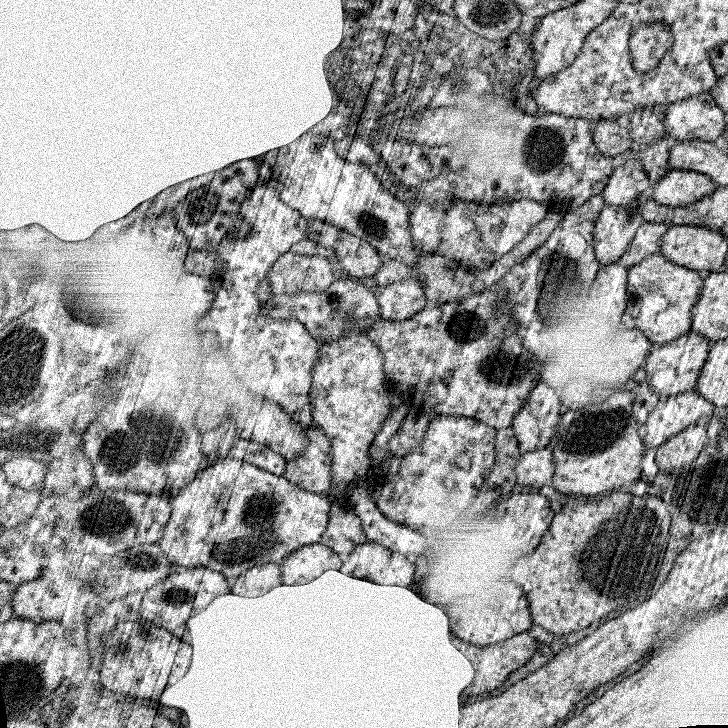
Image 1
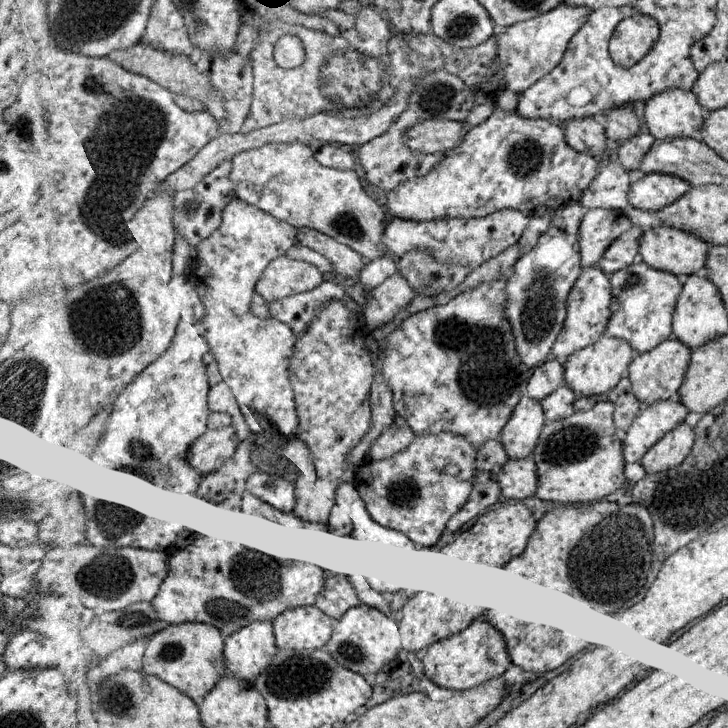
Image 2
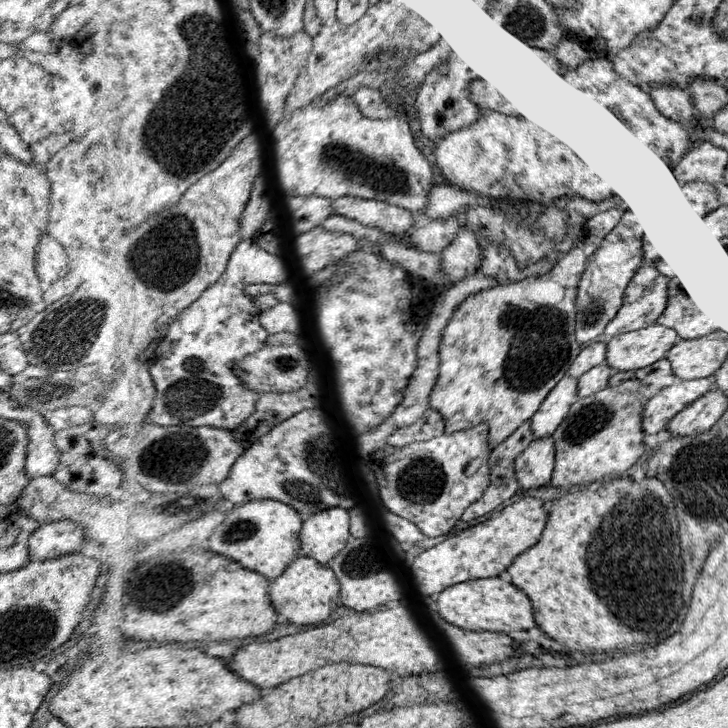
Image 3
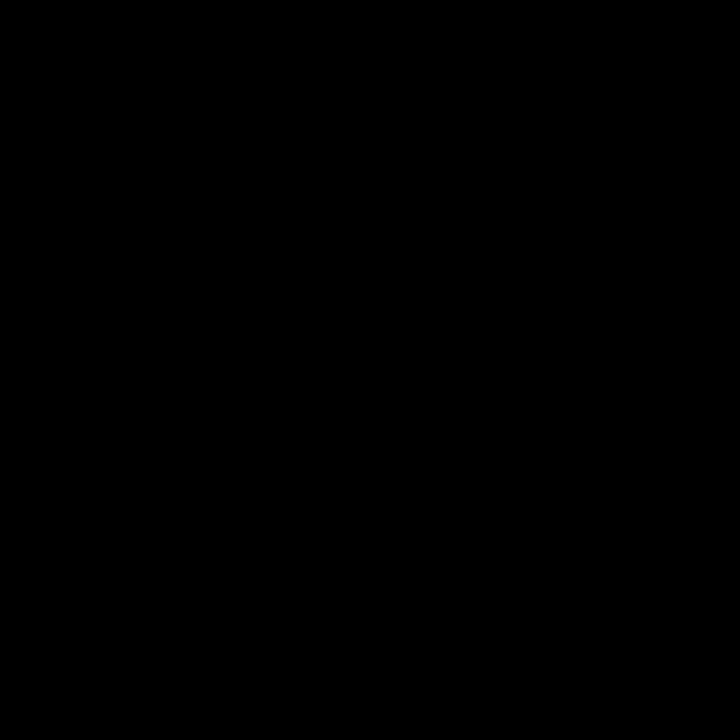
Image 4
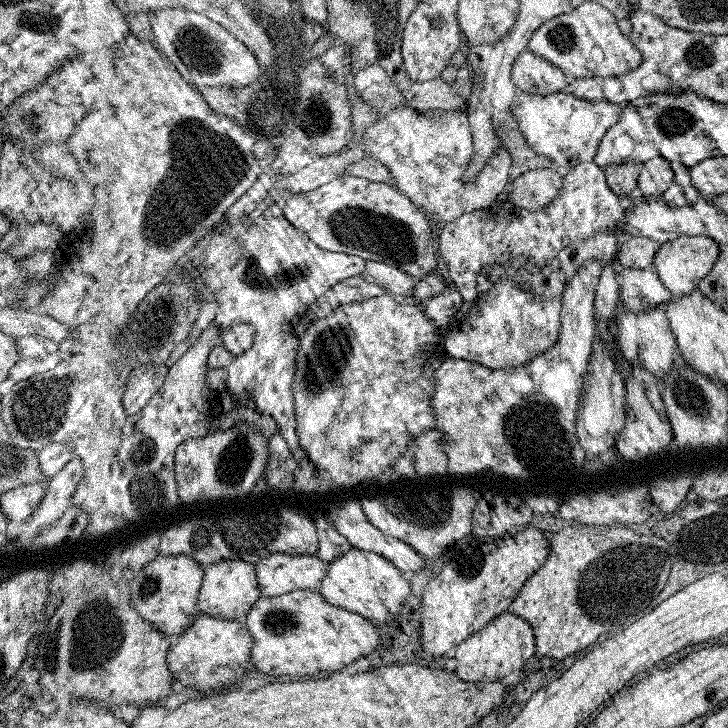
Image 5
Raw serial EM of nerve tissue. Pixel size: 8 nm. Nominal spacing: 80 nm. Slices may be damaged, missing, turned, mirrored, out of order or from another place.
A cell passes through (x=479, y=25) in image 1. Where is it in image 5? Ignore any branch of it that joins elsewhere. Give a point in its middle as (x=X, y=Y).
(x=532, y=73)

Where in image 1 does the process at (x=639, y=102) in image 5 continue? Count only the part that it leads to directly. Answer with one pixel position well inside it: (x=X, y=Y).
(x=602, y=84)

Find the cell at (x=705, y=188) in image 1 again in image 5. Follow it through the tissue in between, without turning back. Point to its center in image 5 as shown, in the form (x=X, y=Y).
(x=683, y=262)

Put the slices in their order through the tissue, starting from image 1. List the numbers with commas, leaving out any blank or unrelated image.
1, 2, 3, 5

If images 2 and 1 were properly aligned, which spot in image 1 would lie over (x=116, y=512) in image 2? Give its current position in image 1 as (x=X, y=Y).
(x=120, y=451)

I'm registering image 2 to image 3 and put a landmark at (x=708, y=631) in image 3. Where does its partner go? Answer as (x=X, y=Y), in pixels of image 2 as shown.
(x=666, y=600)

